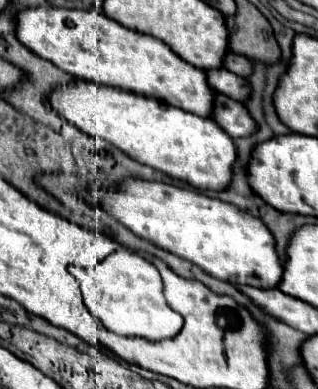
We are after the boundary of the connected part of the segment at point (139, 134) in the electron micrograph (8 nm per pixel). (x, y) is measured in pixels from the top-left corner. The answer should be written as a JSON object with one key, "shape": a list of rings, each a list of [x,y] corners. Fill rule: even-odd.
{"shape":[[[75,81],[67,83],[67,87],[57,87],[47,97],[47,105],[79,131],[105,139],[137,163],[185,181],[195,189],[221,191],[231,181],[231,167],[237,157],[235,143],[209,117],[191,115],[163,101],[93,81]]]}

